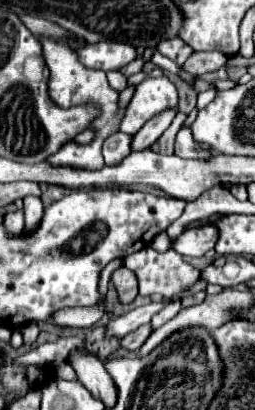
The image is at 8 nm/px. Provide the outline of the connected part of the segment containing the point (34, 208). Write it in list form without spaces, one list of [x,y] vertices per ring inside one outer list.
[[[25,197],[25,229],[31,231],[37,227],[39,219],[43,217],[43,205],[41,205],[41,199],[39,197]]]

